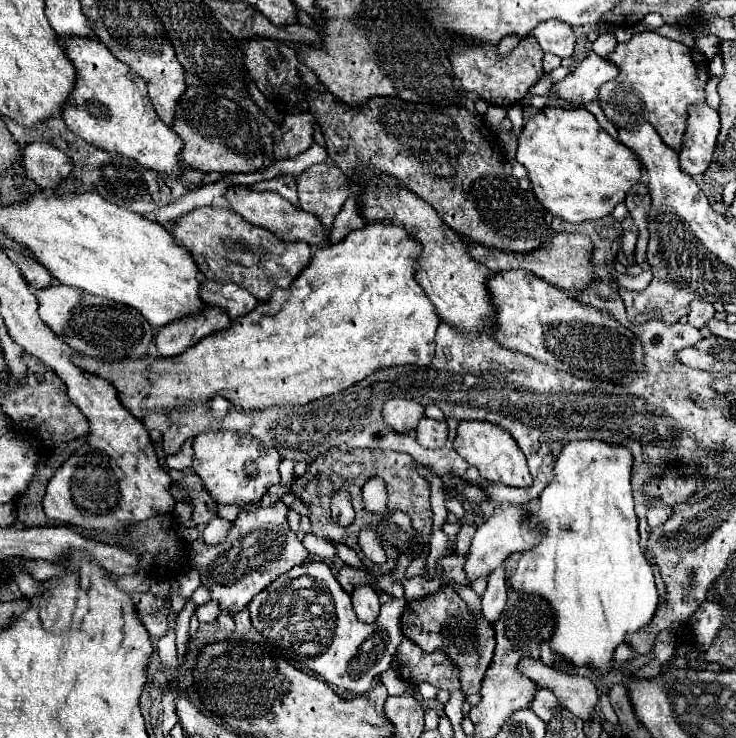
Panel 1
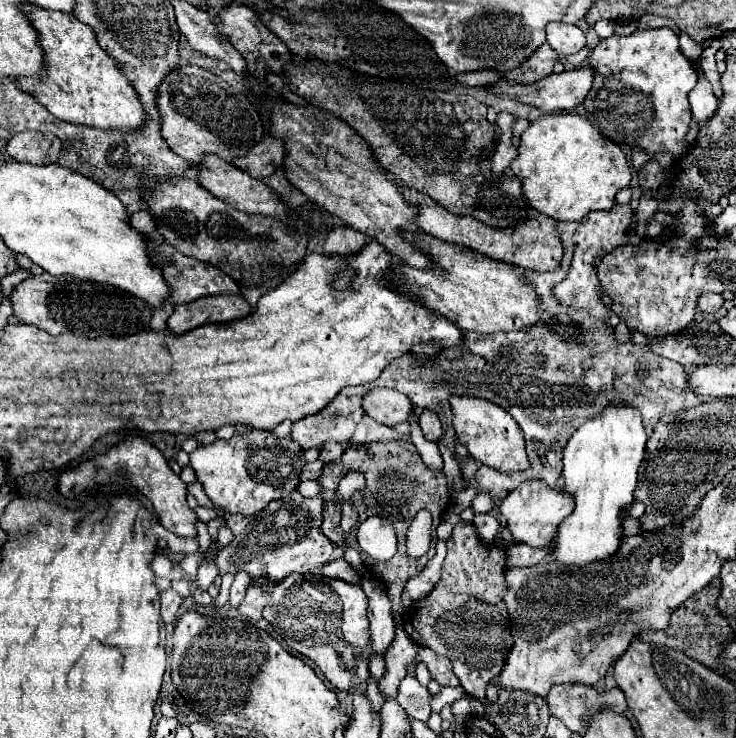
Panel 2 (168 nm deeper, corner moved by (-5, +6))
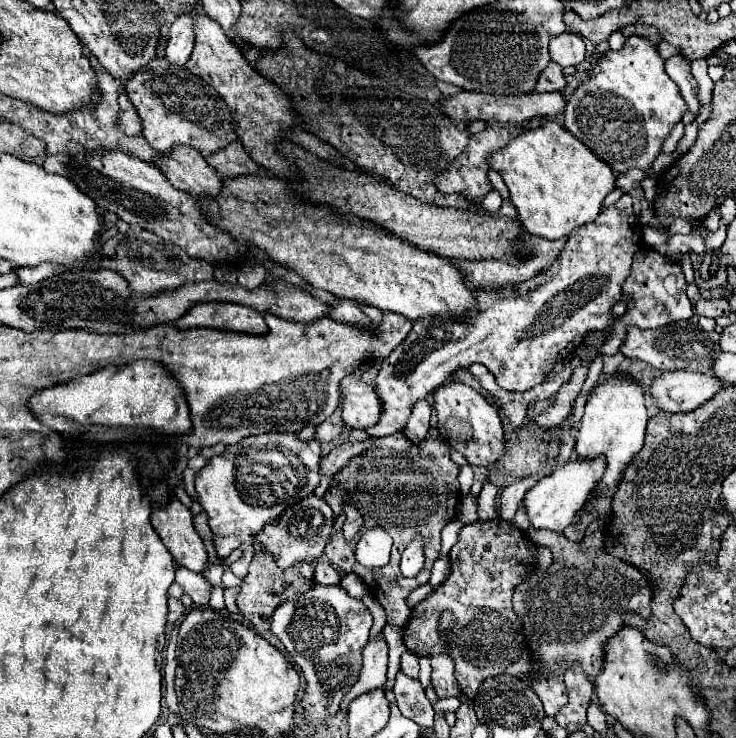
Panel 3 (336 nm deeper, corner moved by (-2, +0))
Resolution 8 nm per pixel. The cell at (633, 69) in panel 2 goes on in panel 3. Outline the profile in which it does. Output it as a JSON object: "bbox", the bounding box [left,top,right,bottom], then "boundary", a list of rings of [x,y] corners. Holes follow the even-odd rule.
{"bbox":[564,37,688,173],"boundary":[[[628,37],[620,51],[608,51],[598,65],[590,67],[594,75],[572,93],[564,109],[564,127],[582,141],[598,159],[602,159],[614,173],[626,173],[628,169],[650,169],[652,161],[660,155],[662,143],[676,123],[688,113],[688,105],[680,95],[678,85],[666,75],[664,59],[658,55],[654,43],[644,37]]]}

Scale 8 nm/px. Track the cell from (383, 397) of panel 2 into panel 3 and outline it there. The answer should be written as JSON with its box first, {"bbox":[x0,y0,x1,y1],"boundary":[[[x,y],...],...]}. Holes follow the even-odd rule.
{"bbox":[340,375,380,429],"boundary":[[[354,375],[340,381],[342,389],[342,421],[352,429],[366,429],[380,417],[380,399],[376,391]]]}

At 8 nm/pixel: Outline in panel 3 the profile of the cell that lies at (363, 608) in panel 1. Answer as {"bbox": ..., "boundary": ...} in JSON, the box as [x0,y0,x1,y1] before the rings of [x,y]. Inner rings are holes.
{"bbox":[340,635,388,720],"boundary":[[[378,635],[378,639],[370,639],[370,643],[362,651],[362,657],[364,657],[364,663],[362,663],[358,681],[350,687],[350,691],[346,693],[342,707],[340,707],[344,720],[347,719],[348,703],[352,699],[356,699],[362,693],[368,693],[372,689],[384,687],[384,683],[386,683],[386,669],[388,669],[388,645],[386,645],[386,641],[380,635]]]}

